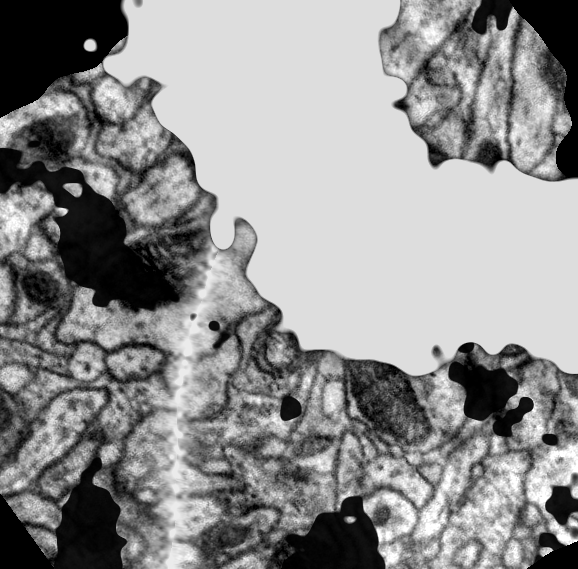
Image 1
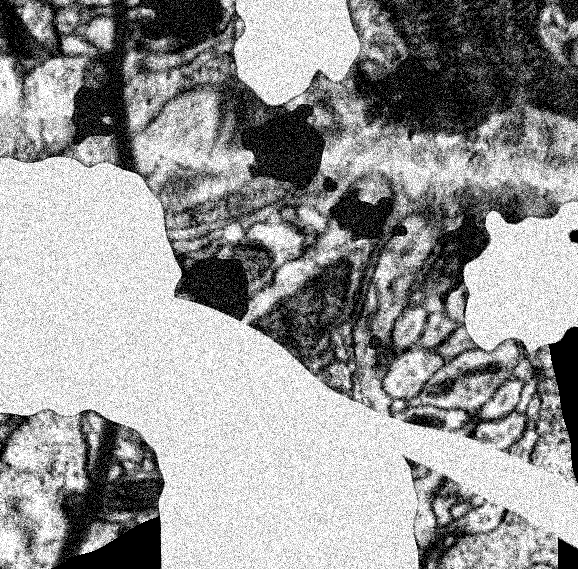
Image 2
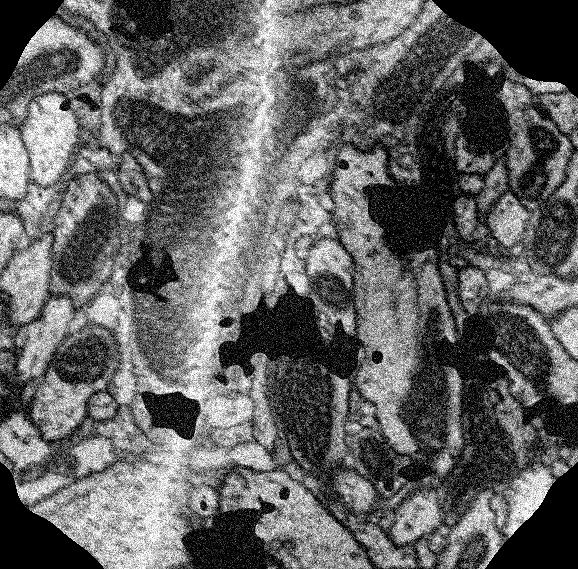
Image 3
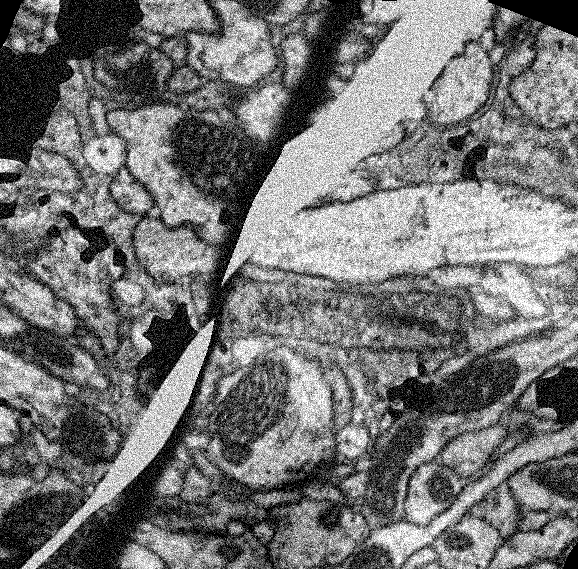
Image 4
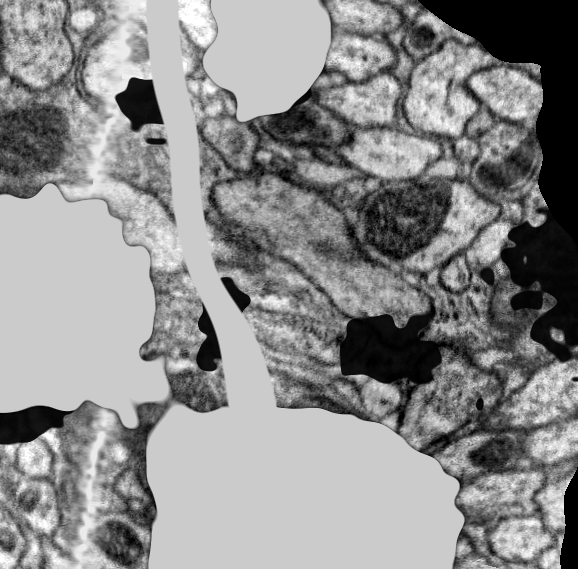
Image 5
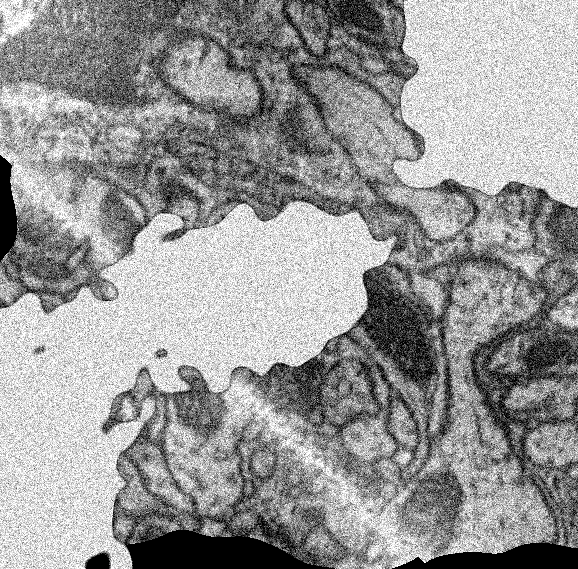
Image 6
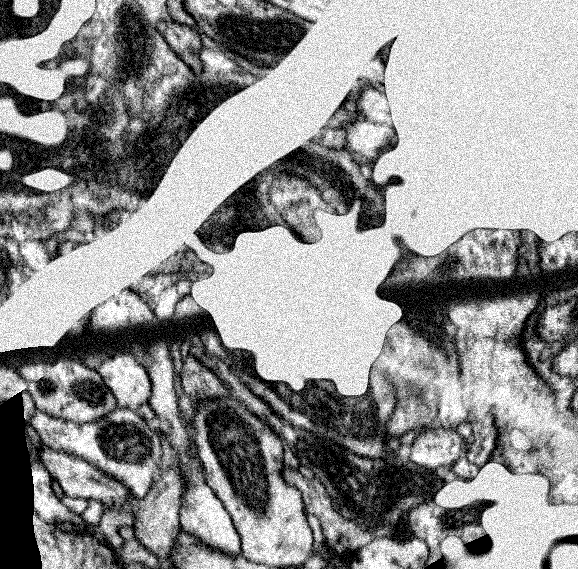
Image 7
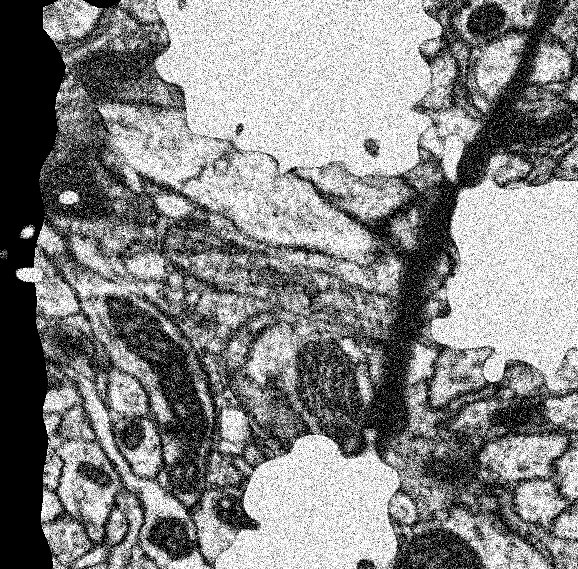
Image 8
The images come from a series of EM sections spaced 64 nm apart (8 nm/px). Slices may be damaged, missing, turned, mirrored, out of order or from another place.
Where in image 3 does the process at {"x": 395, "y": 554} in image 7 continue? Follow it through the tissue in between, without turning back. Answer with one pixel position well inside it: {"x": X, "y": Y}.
{"x": 535, "y": 495}

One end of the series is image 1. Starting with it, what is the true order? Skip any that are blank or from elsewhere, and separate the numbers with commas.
1, 4, 8, 5, 6, 2, 7, 3

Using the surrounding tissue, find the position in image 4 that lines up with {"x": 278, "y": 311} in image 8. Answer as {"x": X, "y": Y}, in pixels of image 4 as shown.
{"x": 324, "y": 342}

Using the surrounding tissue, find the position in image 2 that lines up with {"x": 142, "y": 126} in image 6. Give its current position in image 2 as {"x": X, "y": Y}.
{"x": 426, "y": 143}

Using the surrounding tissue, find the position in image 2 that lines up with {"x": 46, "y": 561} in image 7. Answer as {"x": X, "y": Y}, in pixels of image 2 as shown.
{"x": 502, "y": 561}

